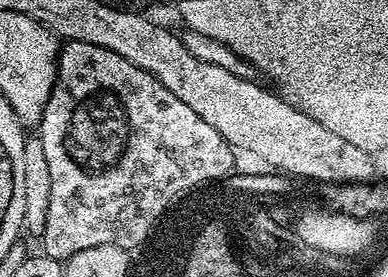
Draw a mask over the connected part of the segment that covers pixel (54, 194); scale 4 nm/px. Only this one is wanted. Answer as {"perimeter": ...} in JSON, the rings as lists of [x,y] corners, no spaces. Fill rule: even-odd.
{"perimeter":[[[70,40],[64,41],[59,51],[55,83],[45,104],[44,114],[40,118],[37,136],[43,141],[45,160],[49,163],[49,212],[45,215],[45,228],[41,235],[42,253],[48,258],[60,260],[72,258],[77,252],[83,252],[85,248],[97,248],[97,244],[114,244],[118,247],[141,245],[148,226],[158,220],[158,216],[167,209],[170,199],[178,193],[178,190],[198,182],[199,174],[195,174],[195,180],[189,180],[191,174],[187,160],[197,160],[199,154],[217,154],[217,152],[230,152],[233,149],[221,136],[221,132],[217,132],[217,128],[205,124],[205,120],[201,120],[201,116],[197,116],[197,112],[193,112],[189,104],[177,100],[177,96],[173,96],[173,92],[169,92],[169,88],[165,88],[165,84],[161,84],[149,72],[137,68],[137,64],[129,64],[125,56],[117,56],[117,52],[109,52],[109,48]]]}

